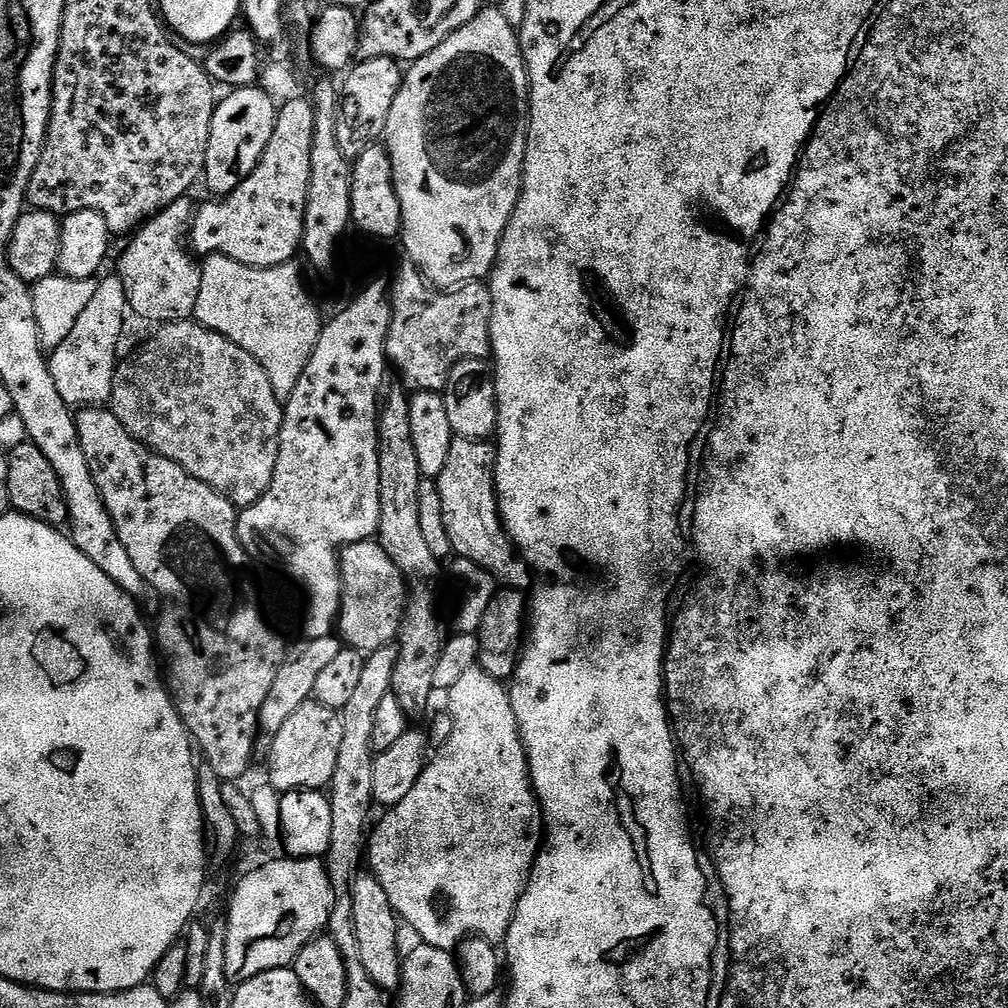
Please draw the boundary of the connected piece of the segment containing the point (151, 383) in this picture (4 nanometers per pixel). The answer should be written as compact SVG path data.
M195 319L161 323L155 330L157 332L129 360L121 359L117 363L116 372L113 374L110 410L138 443L145 444L147 448L151 448L159 456L165 456L178 466L182 466L182 470L186 470L194 478L206 482L206 486L210 486L216 492L221 492L231 504L236 505L237 509L249 508L254 502L258 502L258 498L262 498L262 494L266 494L266 490L274 478L274 466L278 466L280 431L284 421L284 405L280 404L275 396L274 387L270 384L266 370L246 350L242 350L234 342L228 341L222 334L204 328Z

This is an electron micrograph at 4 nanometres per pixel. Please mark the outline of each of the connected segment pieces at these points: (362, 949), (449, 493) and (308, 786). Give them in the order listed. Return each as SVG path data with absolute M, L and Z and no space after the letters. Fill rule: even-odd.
M371 874L357 875L356 881L352 884L352 897L354 938L358 938L358 954L362 954L362 966L366 966L366 974L370 974L370 978L380 987L381 992L395 993L400 986L402 971L401 925L398 923L395 910L390 906L390 898L386 898L386 892Z
M453 439L450 458L446 458L446 466L435 481L453 553L484 567L493 581L504 583L501 585L505 589L514 592L531 589L534 573L523 555L514 551L514 545L500 522L500 508L496 504L495 447L482 440Z
M315 702L298 706L294 715L287 720L286 726L271 739L272 758L268 762L268 776L271 787L277 788L281 794L301 790L324 790L334 778L334 768L338 766L338 748L342 746L342 722L340 712Z

